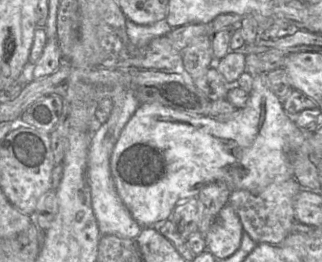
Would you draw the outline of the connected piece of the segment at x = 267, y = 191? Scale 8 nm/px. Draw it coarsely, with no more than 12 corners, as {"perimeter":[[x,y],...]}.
{"perimeter":[[290,177],[228,205],[257,244],[279,245],[296,222]]}

